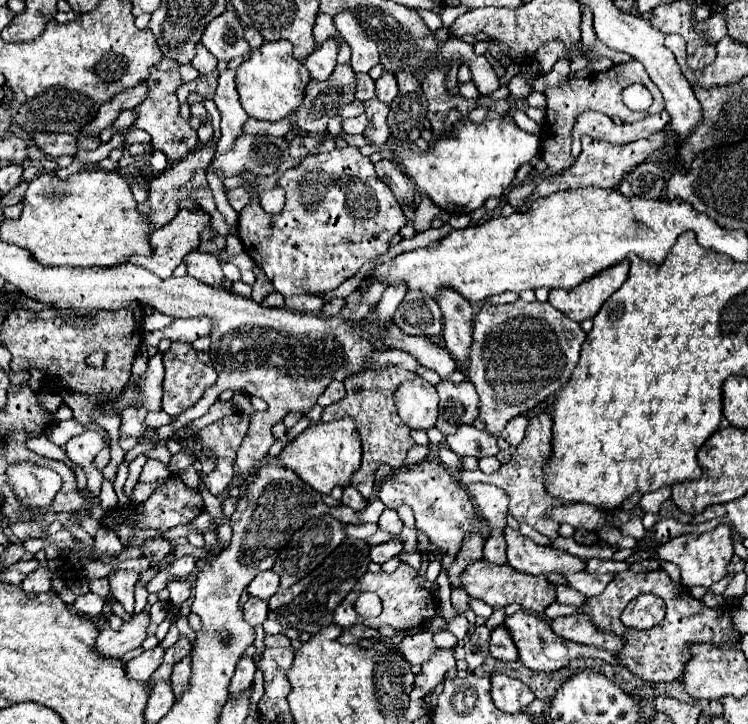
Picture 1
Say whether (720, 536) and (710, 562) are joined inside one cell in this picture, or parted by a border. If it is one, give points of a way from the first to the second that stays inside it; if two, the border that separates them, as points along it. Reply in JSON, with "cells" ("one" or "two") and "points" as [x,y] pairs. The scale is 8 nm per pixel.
{"cells":"one","points":[[712,564]]}

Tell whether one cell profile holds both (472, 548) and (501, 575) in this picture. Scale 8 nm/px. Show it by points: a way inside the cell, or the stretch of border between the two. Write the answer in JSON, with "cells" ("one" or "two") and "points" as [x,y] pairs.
{"cells":"two","points":[[461,587],[459,575],[462,572],[464,572],[464,570],[468,566],[470,566],[470,564],[473,564],[474,562],[483,559]]}

